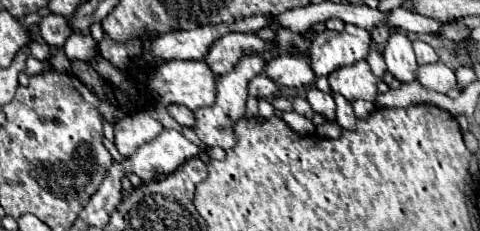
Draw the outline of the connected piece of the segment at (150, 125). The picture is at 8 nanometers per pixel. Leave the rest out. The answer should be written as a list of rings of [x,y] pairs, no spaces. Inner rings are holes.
[[[146,111],[132,113],[122,121],[118,121],[114,127],[116,149],[124,157],[132,157],[132,153],[136,153],[140,145],[156,139],[162,133],[162,129],[164,129],[162,123],[156,121],[152,115],[148,115]]]

